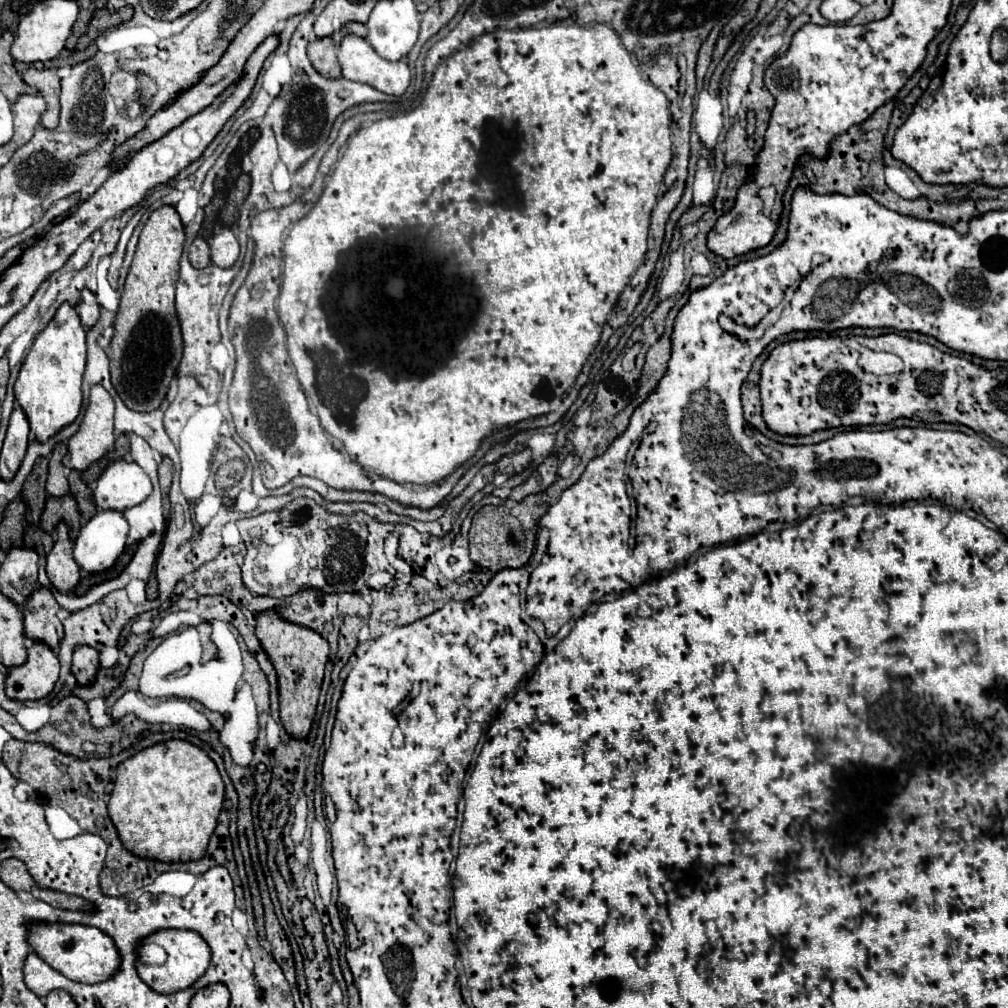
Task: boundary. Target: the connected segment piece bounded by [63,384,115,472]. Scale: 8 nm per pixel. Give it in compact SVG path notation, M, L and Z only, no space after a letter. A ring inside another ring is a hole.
M95 384L89 394L89 406L81 420L79 430L69 438L69 452L64 466L73 470L85 470L113 448L113 400L111 394Z

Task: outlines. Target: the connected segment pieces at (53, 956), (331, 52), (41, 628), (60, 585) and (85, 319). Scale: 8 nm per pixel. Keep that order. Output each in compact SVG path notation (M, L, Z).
M35 924L31 926L29 944L33 950L57 972L63 976L83 982L83 984L97 984L109 980L121 966L121 954L111 936L101 932L93 926L81 924Z
M325 36L325 38L317 38L317 40L309 42L307 56L309 56L313 68L321 76L327 76L327 78L341 76L341 66L337 62L337 44L335 44L333 36Z
M39 586L23 604L23 622L25 622L25 634L31 640L45 642L53 650L59 648L59 642L63 638L63 624L57 618L59 604L53 598L49 588Z
M65 522L55 528L55 546L47 554L47 576L59 592L71 592L79 582L79 566L73 560L73 542Z
M85 288L85 290L81 292L81 302L75 306L75 310L77 310L77 314L79 314L79 318L81 318L83 326L85 326L85 328L91 328L91 326L99 320L101 306L97 304L95 294L93 294L91 290L87 290L87 288Z

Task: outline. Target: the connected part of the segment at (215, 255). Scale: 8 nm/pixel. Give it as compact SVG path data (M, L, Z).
M221 228L211 240L211 262L227 268L233 266L239 256L239 242L231 228Z

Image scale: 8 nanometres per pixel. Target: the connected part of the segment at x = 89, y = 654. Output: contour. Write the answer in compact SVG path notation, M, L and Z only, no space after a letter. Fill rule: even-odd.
M77 646L73 652L73 668L79 684L91 684L99 670L99 652L91 646Z

